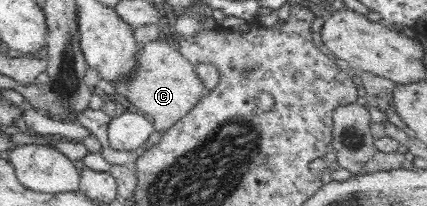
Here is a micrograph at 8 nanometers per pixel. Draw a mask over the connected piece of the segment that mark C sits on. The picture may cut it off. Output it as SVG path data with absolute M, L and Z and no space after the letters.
M161 38L160 41L141 45L139 68L135 76L115 86L114 90L127 98L137 109L153 117L154 131L162 134L191 113L195 106L205 103L209 90L195 68L196 65L177 50L173 50L168 42Z

